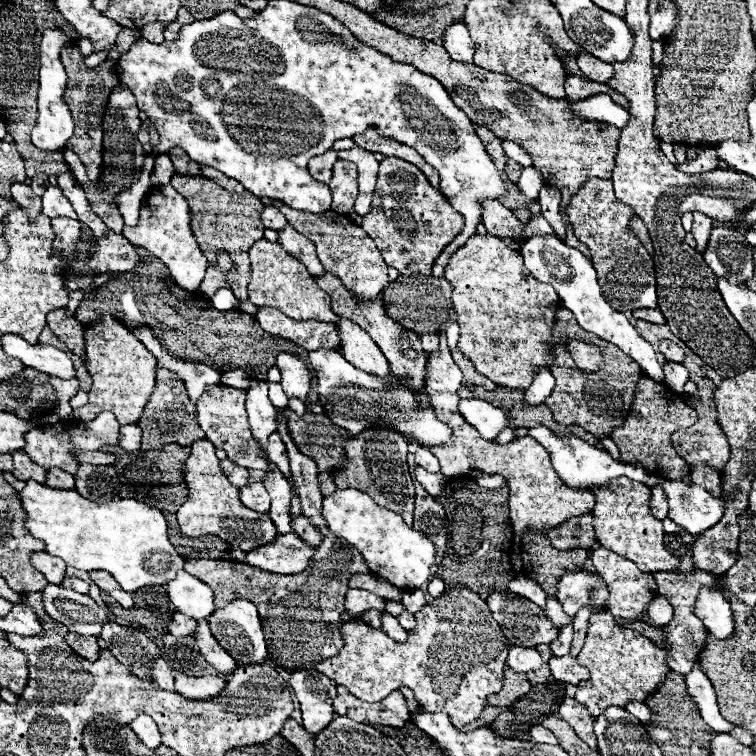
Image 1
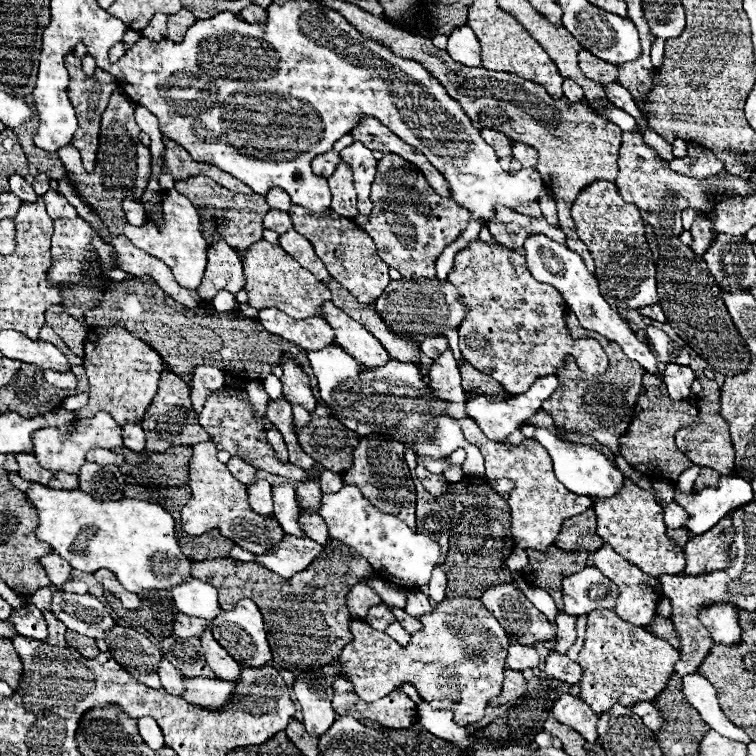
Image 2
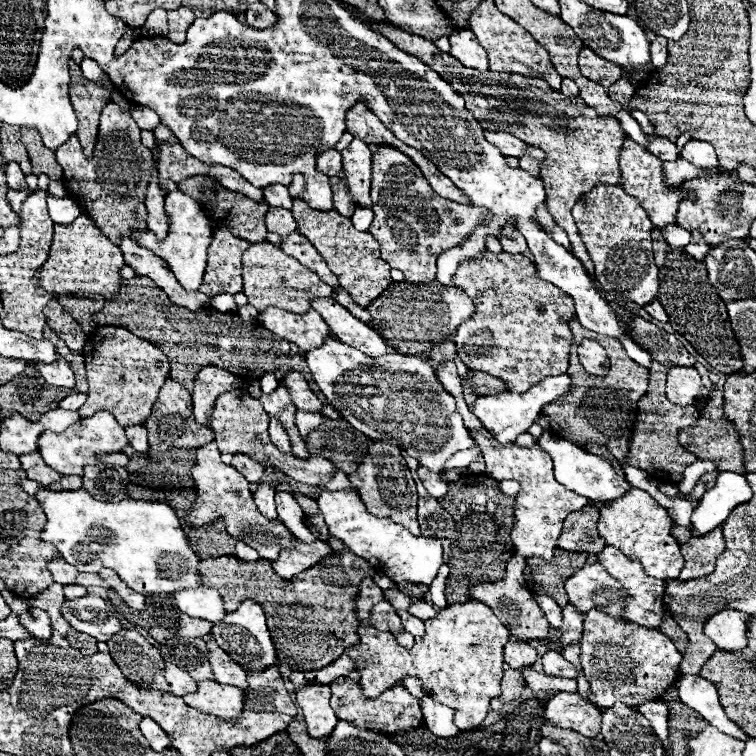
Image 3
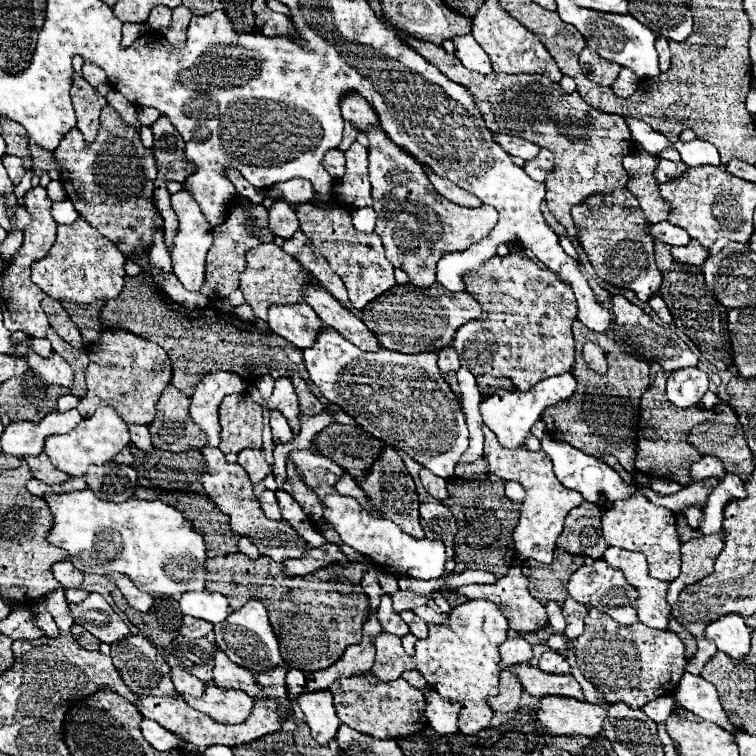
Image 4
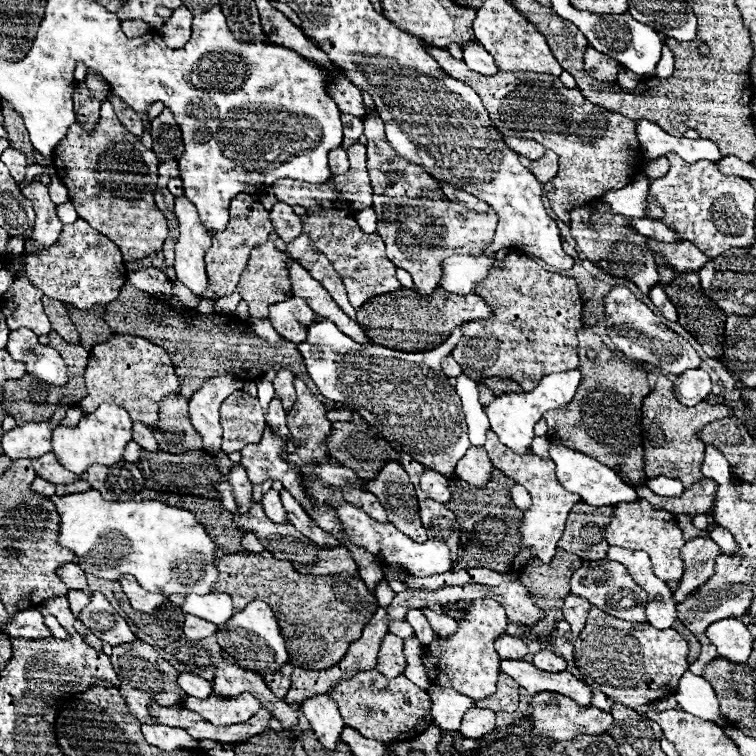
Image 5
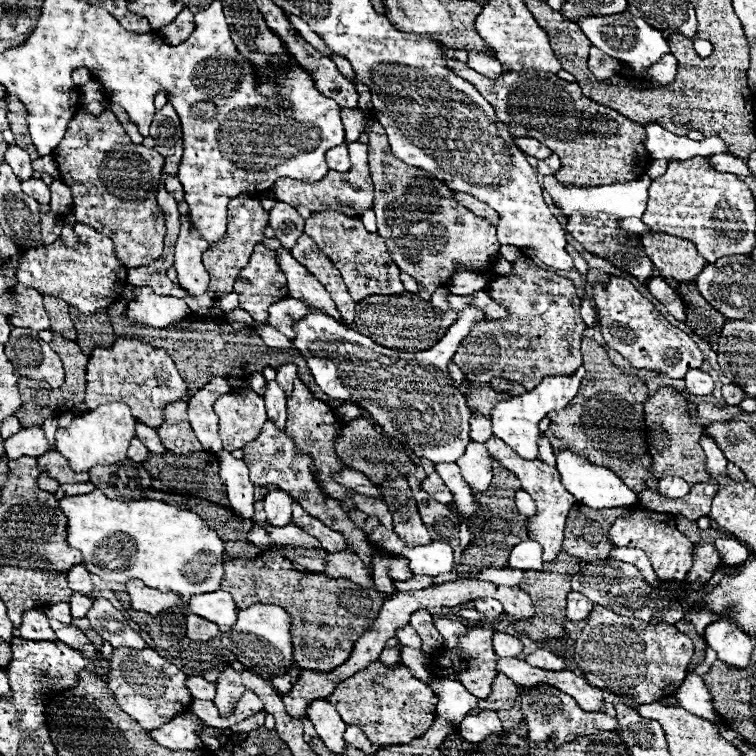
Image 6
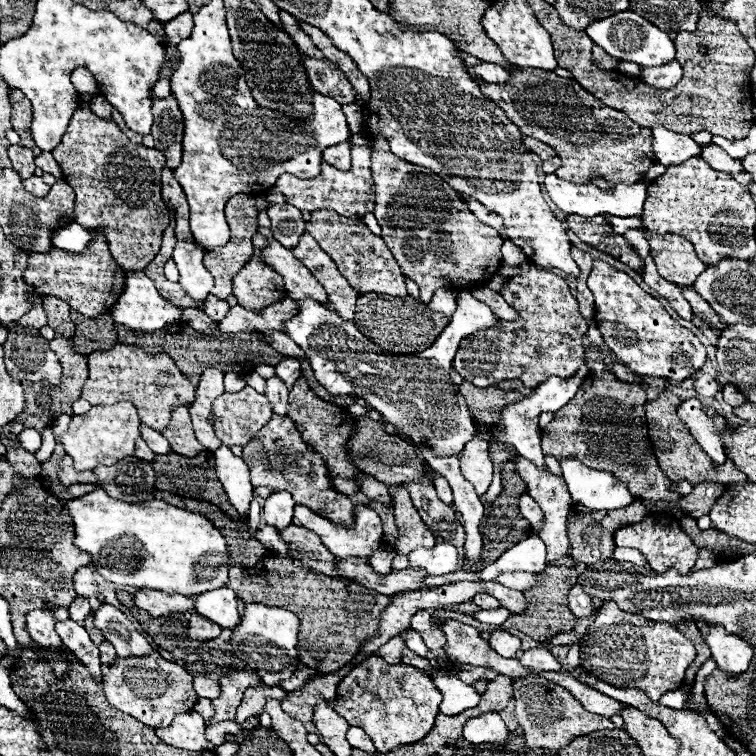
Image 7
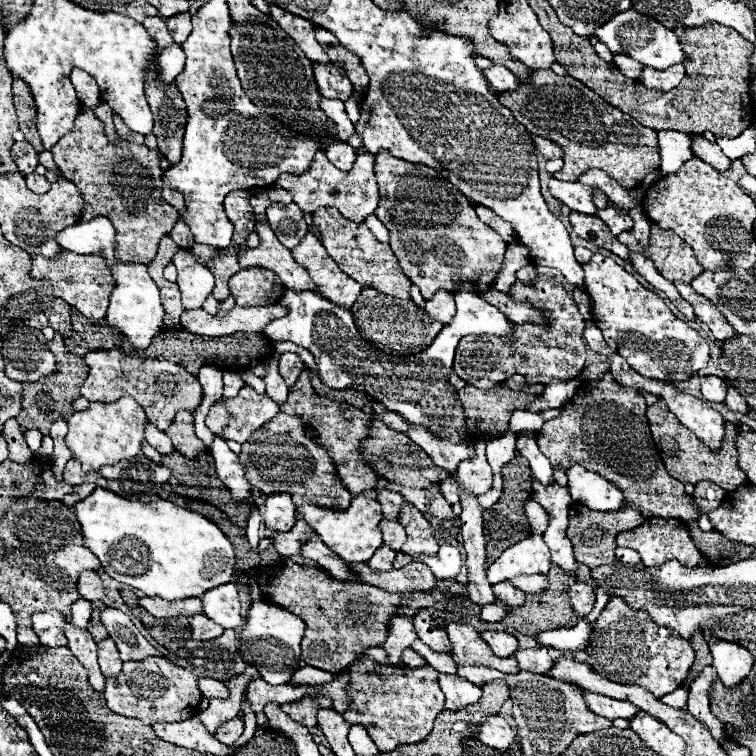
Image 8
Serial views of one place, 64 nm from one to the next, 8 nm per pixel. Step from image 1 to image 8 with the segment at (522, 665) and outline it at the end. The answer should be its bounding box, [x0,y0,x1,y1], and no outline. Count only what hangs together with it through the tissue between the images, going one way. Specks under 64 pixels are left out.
[480,630,518,658]

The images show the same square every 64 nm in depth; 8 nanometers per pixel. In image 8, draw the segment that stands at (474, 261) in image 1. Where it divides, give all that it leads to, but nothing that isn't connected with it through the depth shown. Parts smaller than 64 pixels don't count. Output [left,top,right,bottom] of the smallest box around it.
[454,276,586,390]

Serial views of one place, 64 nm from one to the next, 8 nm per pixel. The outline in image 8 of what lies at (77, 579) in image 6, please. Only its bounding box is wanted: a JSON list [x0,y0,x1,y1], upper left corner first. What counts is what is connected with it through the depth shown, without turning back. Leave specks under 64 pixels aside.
[78,572,106,602]

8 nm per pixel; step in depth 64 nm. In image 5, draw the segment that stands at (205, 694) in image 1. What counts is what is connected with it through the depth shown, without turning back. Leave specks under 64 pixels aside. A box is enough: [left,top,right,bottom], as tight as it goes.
[184,692,262,726]

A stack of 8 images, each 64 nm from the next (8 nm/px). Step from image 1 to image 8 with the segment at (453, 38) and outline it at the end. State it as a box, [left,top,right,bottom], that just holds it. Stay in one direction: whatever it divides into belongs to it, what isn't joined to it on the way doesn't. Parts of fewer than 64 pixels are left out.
[484,66,518,92]

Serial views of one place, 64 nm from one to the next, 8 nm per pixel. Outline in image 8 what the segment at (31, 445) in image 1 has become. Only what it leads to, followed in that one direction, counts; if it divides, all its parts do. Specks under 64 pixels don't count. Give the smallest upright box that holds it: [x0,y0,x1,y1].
[66,396,148,470]

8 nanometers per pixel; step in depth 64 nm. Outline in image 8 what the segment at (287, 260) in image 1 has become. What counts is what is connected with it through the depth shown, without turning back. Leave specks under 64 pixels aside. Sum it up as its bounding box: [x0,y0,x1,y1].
[228,268,284,306]

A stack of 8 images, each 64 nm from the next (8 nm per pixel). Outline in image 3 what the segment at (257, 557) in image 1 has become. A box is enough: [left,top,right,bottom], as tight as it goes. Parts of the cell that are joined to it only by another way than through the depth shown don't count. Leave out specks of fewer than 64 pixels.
[274,542,334,580]

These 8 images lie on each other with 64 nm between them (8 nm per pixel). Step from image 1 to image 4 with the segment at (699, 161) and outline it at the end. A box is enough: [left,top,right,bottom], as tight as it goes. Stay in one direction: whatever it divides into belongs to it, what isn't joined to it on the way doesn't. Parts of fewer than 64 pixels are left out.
[654,158,684,182]

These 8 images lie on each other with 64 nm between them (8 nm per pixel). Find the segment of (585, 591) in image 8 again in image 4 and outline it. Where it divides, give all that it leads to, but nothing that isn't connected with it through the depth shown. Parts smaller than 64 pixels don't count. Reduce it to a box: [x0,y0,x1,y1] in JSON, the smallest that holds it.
[562,598,588,640]

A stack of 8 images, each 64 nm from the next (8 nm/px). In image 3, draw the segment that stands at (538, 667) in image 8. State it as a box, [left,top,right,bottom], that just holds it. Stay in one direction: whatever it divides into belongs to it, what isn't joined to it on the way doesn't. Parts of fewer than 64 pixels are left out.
[542,652,576,678]

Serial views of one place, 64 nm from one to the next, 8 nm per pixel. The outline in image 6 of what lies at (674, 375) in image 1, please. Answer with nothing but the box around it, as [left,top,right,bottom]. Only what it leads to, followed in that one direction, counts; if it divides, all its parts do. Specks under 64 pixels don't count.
[684,368,714,396]

